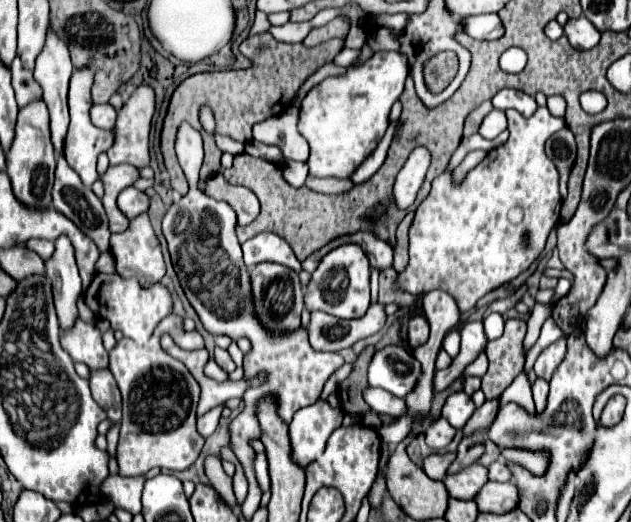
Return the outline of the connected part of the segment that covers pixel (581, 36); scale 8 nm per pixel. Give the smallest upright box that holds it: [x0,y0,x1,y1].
[564,16,600,50]

